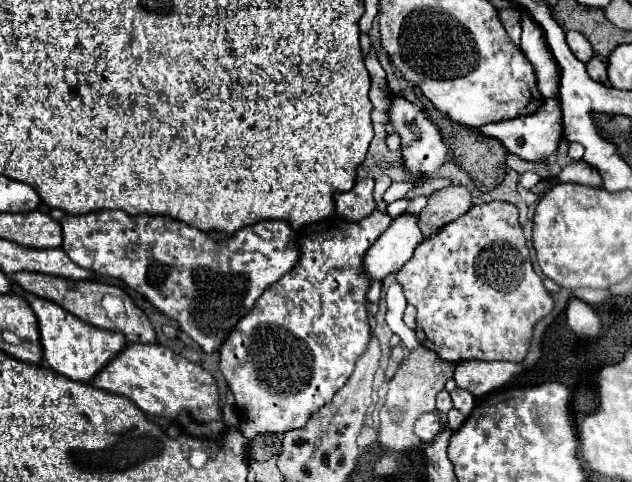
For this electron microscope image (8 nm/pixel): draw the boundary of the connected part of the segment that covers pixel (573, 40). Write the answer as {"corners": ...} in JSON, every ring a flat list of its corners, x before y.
{"corners":[[570,30,570,32,566,32,566,42,568,42,572,54,574,54,580,62,588,62,588,60,594,56,592,46,590,46,590,42,584,38,584,34]]}

